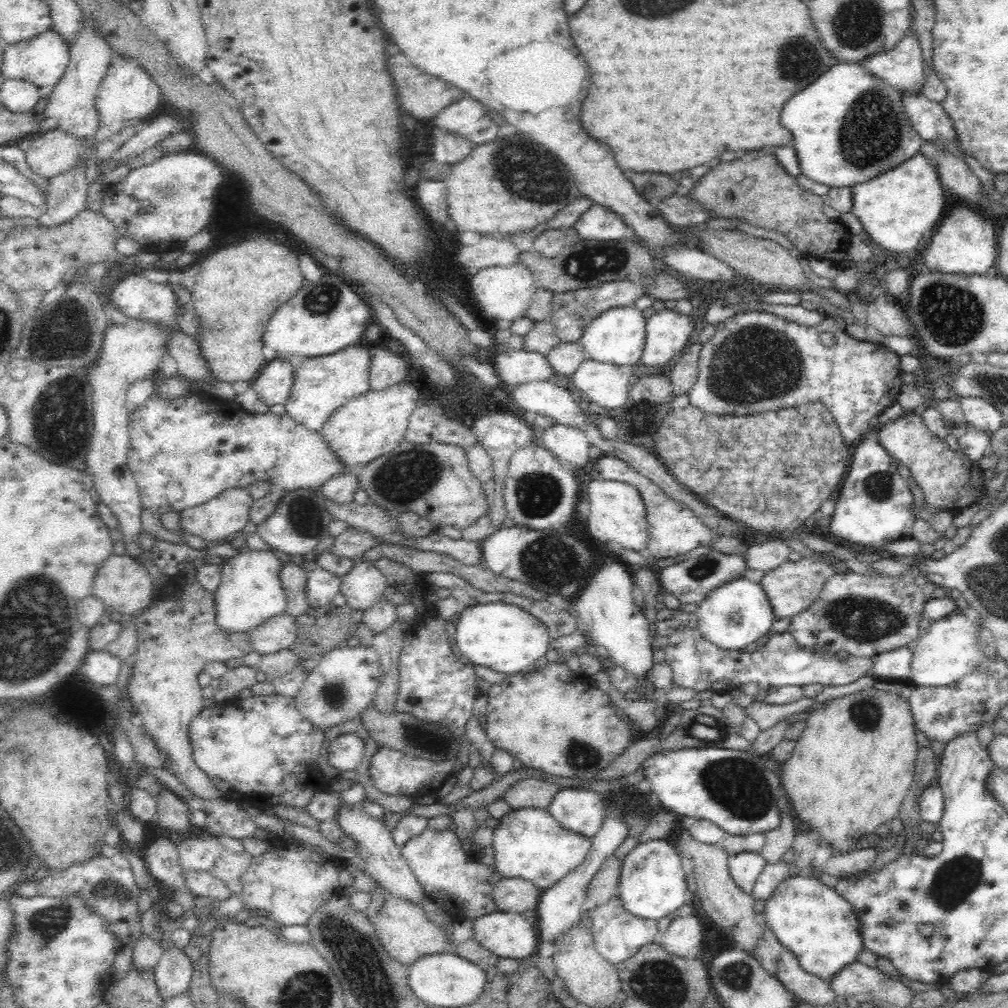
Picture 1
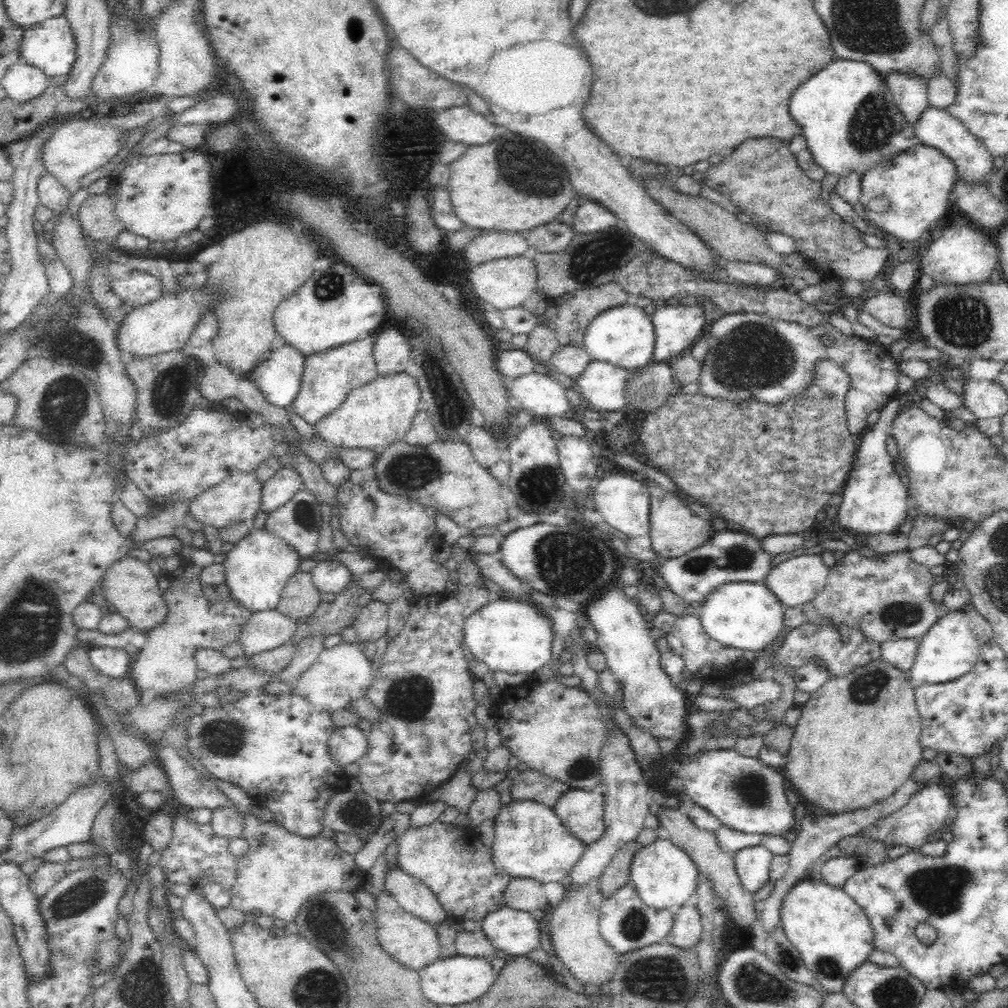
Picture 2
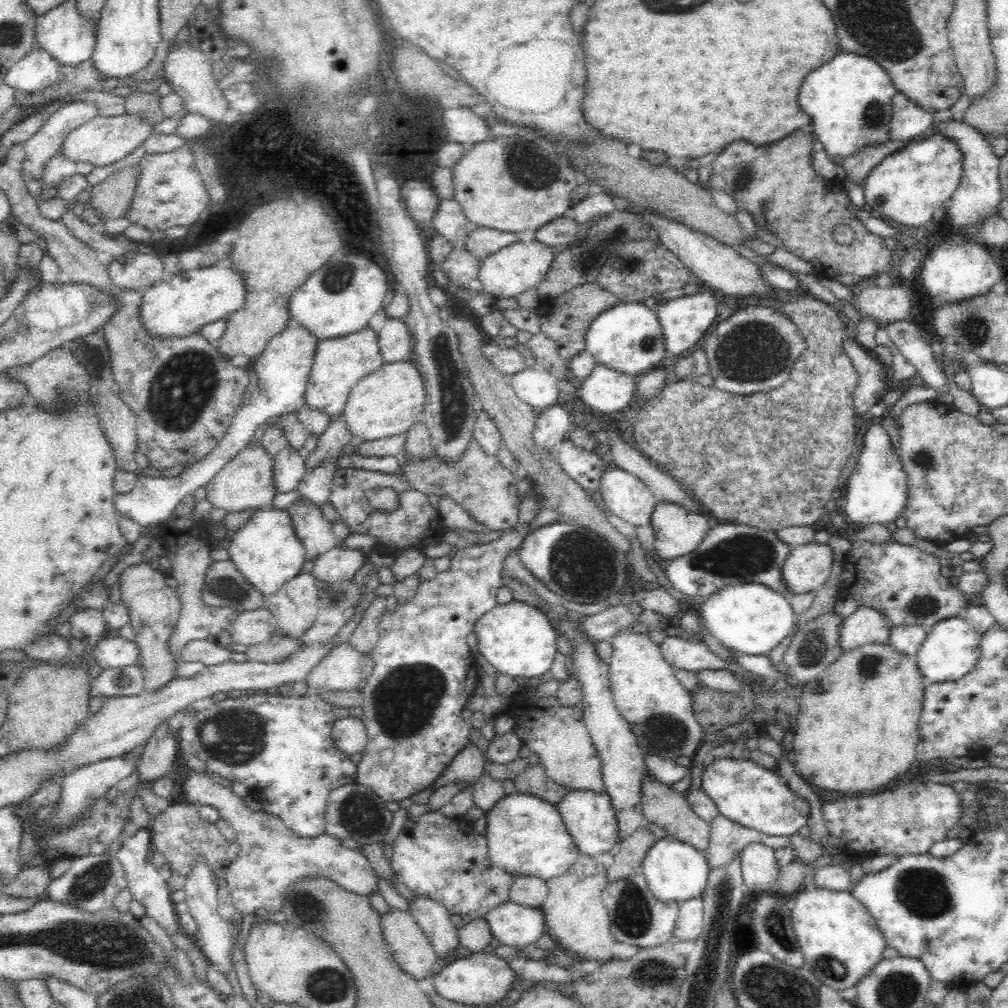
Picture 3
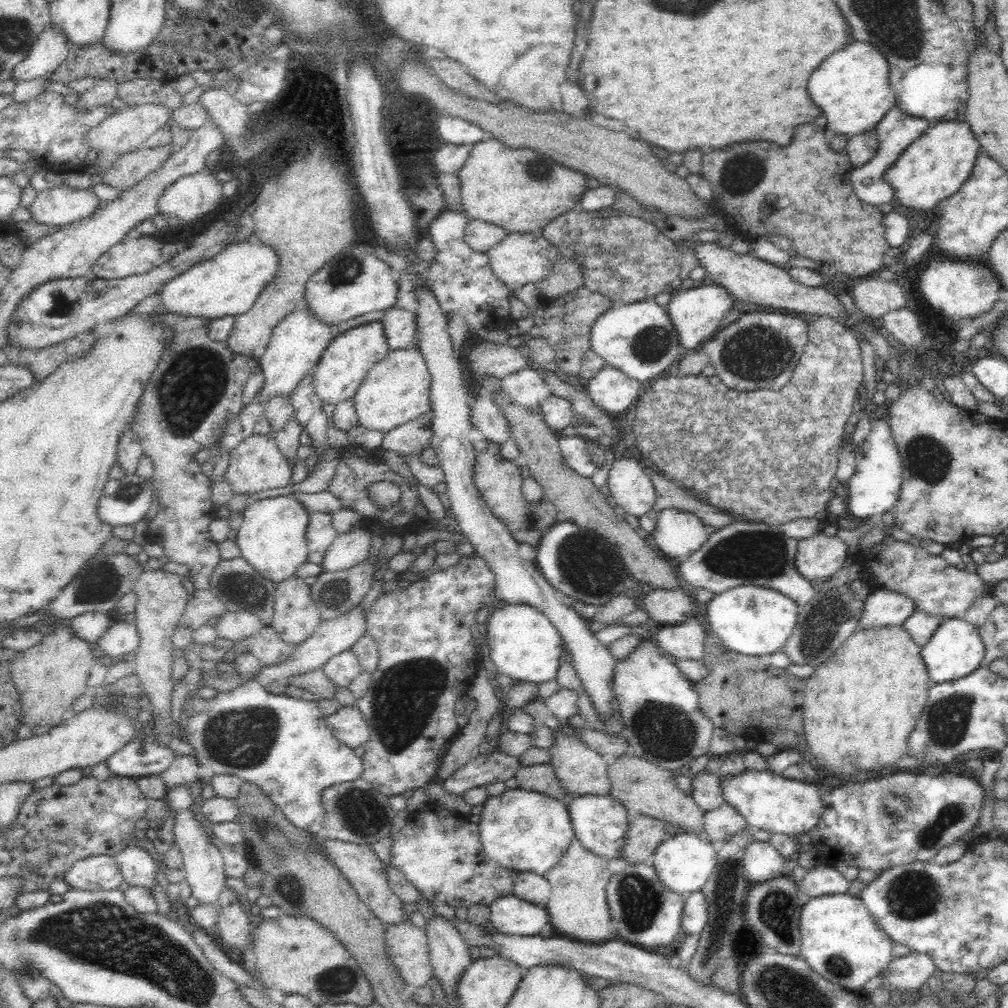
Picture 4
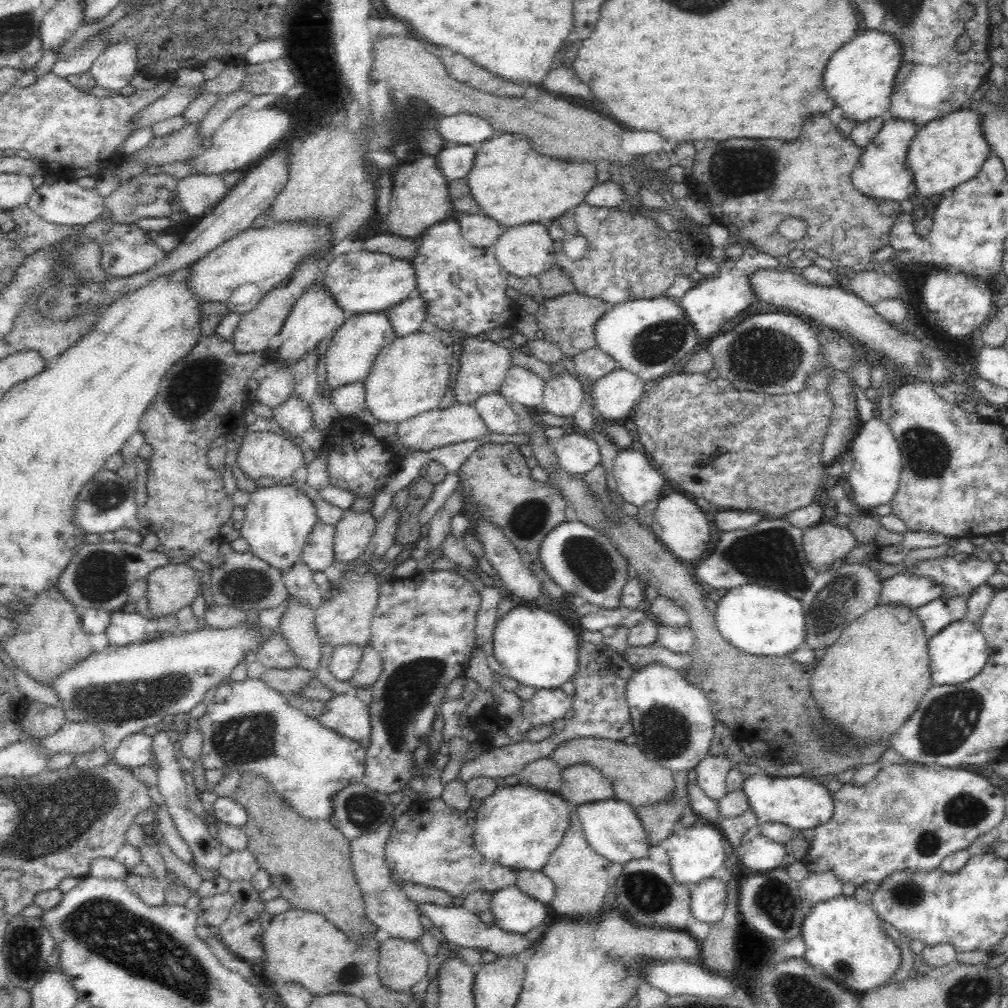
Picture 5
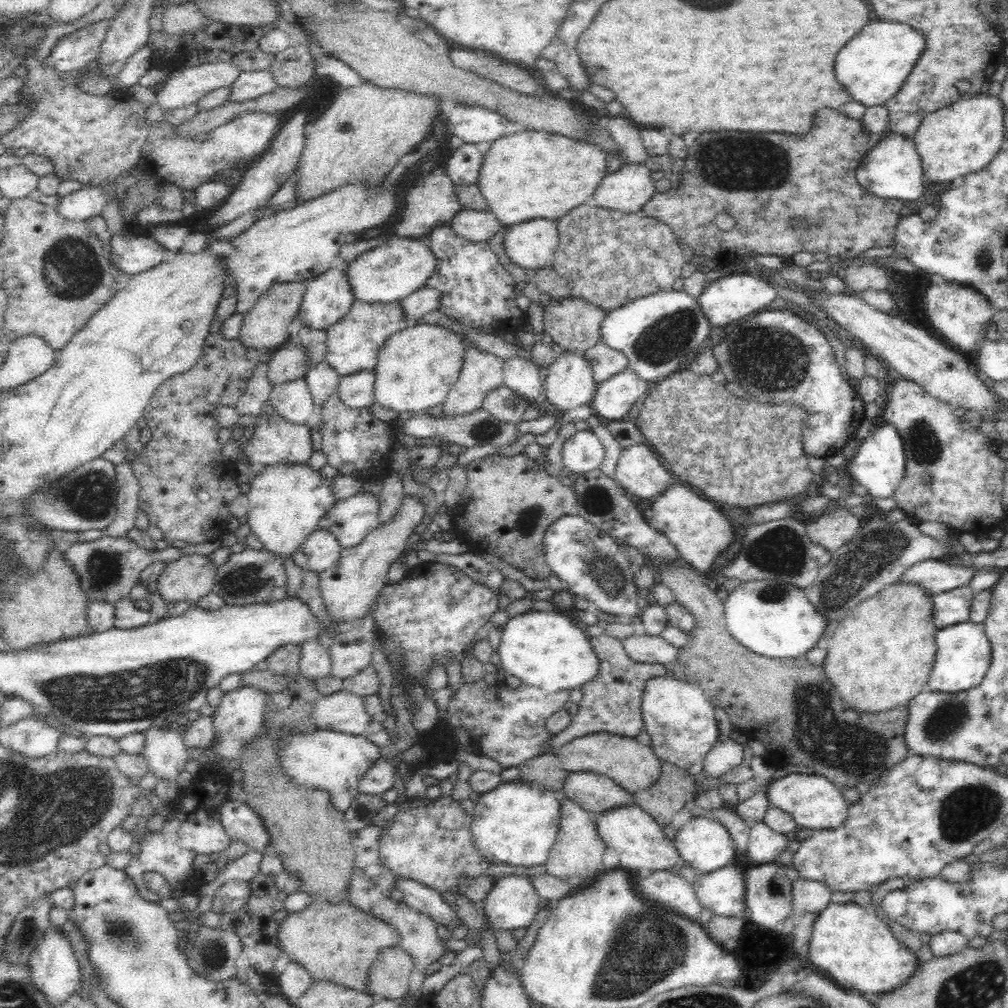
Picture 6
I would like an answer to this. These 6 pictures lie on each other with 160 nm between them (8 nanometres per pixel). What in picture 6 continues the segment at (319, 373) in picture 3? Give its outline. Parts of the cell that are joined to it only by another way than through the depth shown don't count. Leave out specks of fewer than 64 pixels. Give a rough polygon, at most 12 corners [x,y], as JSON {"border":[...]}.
{"border":[[354,301],[325,328],[339,378],[373,369],[386,339],[415,324],[399,302]]}

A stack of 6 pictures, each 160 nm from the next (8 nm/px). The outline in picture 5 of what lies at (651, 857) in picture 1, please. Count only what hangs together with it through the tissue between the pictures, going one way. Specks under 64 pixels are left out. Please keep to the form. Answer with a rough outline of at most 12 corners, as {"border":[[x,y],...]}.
{"border":[[718,825],[678,826],[661,843],[680,885],[717,875],[728,856]]}

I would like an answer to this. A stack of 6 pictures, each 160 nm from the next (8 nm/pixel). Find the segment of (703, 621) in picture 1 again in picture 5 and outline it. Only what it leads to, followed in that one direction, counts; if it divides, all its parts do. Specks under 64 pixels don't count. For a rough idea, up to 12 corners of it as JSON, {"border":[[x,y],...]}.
{"border":[[732,588],[716,627],[748,655],[787,657],[804,612],[774,588]]}

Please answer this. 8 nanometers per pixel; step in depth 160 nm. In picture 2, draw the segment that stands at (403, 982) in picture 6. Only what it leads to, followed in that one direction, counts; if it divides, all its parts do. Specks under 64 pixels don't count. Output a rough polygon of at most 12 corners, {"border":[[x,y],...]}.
{"border":[[386,891],[375,898],[377,941],[419,971],[441,957],[434,927]]}

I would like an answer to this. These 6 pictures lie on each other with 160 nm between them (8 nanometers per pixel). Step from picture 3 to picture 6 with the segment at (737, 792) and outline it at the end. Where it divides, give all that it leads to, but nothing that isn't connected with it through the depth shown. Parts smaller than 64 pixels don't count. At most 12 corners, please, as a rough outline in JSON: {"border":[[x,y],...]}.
{"border":[[791,773],[772,779],[770,807],[799,828],[832,830],[847,800],[825,776]]}

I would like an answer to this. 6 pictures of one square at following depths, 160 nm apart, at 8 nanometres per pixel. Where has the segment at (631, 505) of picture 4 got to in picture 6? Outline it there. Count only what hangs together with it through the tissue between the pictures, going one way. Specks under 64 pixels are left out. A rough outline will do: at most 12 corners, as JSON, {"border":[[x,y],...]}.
{"border":[[645,442],[622,450],[614,479],[651,500],[674,482]]}

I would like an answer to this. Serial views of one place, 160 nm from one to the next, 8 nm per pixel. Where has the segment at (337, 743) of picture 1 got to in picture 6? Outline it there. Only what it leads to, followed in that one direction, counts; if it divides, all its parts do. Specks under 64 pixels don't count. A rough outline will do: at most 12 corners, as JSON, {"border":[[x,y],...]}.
{"border":[[323,695],[317,728],[363,735],[371,722],[362,697]]}

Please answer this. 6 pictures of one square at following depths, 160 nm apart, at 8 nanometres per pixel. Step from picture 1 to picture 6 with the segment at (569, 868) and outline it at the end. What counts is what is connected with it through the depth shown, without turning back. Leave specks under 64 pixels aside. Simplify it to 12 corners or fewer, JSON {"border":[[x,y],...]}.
{"border":[[541,783],[482,793],[472,838],[492,864],[548,861],[560,800]]}

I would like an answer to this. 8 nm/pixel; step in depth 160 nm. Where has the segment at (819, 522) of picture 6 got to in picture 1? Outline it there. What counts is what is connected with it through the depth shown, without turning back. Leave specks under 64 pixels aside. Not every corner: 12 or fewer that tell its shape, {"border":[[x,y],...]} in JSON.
{"border":[[803,558],[759,582],[774,620],[792,619],[836,574]]}

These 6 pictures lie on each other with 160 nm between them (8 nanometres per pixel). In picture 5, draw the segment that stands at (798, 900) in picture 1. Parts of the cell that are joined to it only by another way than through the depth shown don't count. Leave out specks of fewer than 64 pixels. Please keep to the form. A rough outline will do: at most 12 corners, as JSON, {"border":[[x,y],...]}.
{"border":[[869,902],[813,904],[804,958],[853,992],[892,977],[900,950]]}

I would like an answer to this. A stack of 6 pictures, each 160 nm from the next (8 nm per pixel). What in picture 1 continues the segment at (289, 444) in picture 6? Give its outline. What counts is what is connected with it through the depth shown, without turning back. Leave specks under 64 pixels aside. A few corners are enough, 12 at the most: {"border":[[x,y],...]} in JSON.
{"border":[[228,489],[180,511],[180,530],[207,544],[248,524],[248,489]]}

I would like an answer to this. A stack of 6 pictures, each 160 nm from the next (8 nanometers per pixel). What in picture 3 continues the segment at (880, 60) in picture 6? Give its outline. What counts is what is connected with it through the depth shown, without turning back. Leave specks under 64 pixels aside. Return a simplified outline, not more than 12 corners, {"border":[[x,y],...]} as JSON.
{"border":[[840,52],[804,78],[826,155],[891,141],[888,73]]}

